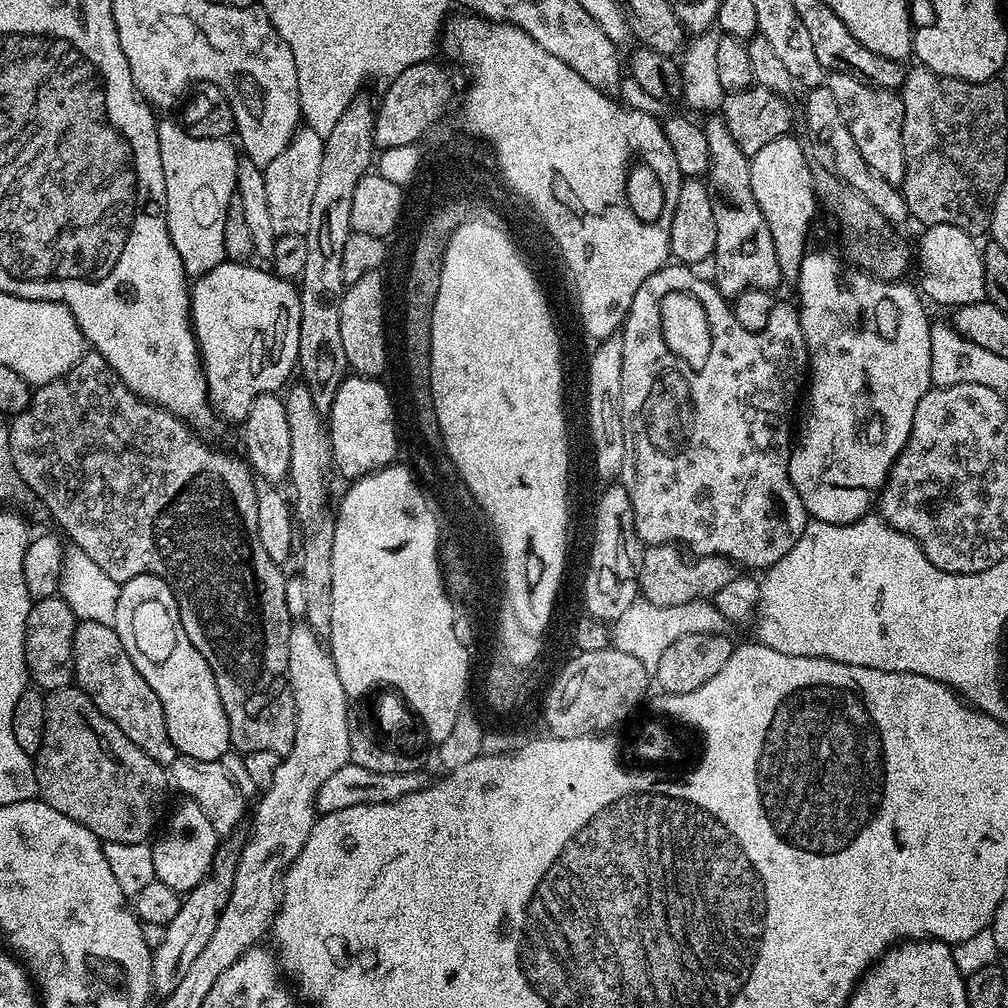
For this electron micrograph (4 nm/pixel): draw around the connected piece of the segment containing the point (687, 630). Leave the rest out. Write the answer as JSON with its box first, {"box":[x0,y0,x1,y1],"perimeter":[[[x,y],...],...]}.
{"box":[610,598,725,670],"perimeter":[[[637,598],[630,610],[626,610],[626,614],[619,616],[611,625],[610,640],[615,648],[626,654],[634,654],[634,658],[638,658],[642,666],[654,670],[664,651],[669,646],[674,646],[678,638],[686,638],[686,634],[720,634],[725,631],[724,627],[725,618],[711,599],[701,598],[682,606],[658,606]]]}

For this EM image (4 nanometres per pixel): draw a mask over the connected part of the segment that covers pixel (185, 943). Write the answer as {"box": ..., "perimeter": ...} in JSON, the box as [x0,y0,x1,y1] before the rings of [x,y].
{"box":[152,834,244,997],"perimeter":[[[232,834],[217,843],[211,873],[183,897],[178,914],[174,914],[174,918],[164,925],[162,942],[158,942],[152,954],[152,990],[157,997],[174,994],[175,988],[182,983],[182,978],[186,978],[190,966],[197,960],[198,954],[206,950],[206,942],[210,942],[210,934],[214,934],[214,926],[218,926],[218,918],[230,898],[244,842],[243,835]]]}

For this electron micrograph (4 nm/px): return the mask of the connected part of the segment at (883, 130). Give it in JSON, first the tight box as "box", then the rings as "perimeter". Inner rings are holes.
{"box":[826,72,906,185],"perimeter":[[[828,72],[826,86],[830,94],[834,94],[838,110],[842,110],[842,118],[846,118],[846,126],[854,137],[854,146],[858,146],[858,154],[866,158],[866,166],[870,166],[870,170],[874,170],[874,174],[878,174],[886,182],[903,185],[906,170],[906,154],[902,146],[904,107],[899,95],[875,88],[841,72]]]}

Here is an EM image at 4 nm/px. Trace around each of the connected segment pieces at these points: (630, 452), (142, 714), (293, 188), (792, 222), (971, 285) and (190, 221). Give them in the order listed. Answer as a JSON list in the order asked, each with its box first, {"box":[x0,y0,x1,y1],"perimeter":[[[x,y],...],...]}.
[{"box":[619,262,810,570],"perimeter":[[[679,262],[669,263],[660,268],[642,286],[638,286],[638,294],[634,294],[634,302],[628,311],[628,317],[622,325],[622,394],[620,395],[620,421],[624,427],[624,437],[626,438],[626,454],[624,455],[624,465],[620,468],[619,479],[622,481],[624,489],[628,491],[628,497],[632,503],[632,513],[636,516],[635,533],[645,545],[653,544],[675,544],[683,546],[689,553],[701,556],[723,556],[725,560],[731,560],[744,568],[760,568],[767,570],[774,567],[778,561],[790,550],[794,550],[794,542],[802,538],[802,530],[808,525],[809,514],[806,506],[802,506],[802,498],[798,490],[794,488],[794,482],[790,480],[790,470],[788,469],[788,459],[792,453],[794,443],[794,428],[792,432],[792,411],[796,408],[796,388],[803,389],[806,384],[806,373],[810,368],[810,357],[806,338],[802,334],[802,322],[800,321],[800,309],[795,303],[787,304],[786,301],[777,299],[772,306],[772,313],[766,322],[764,329],[768,331],[768,336],[772,342],[772,362],[758,362],[756,364],[756,376],[742,376],[742,384],[734,390],[732,404],[728,402],[728,410],[712,410],[708,408],[708,414],[698,414],[698,420],[688,420],[688,412],[698,412],[698,398],[696,394],[700,388],[702,378],[702,364],[694,364],[686,356],[674,356],[668,354],[654,332],[650,328],[642,328],[642,287],[644,290],[652,292],[668,292],[668,290],[678,290],[678,288],[704,288],[702,278],[694,278],[691,267],[685,266]]]},{"box":[72,620,178,766],"perimeter":[[[90,620],[77,623],[72,647],[72,671],[75,687],[82,689],[90,702],[94,702],[94,706],[98,706],[98,710],[102,710],[102,714],[106,714],[106,718],[110,718],[110,722],[114,722],[114,726],[118,726],[118,730],[122,730],[122,734],[138,746],[138,750],[150,754],[154,762],[165,766],[175,762],[178,753],[174,742],[170,742],[170,730],[166,730],[162,702],[158,702],[158,694],[150,690],[146,678],[142,678],[134,662],[130,662],[130,654],[126,654],[113,625]]]},{"box":[264,126,324,236],"perimeter":[[[304,126],[297,131],[291,142],[264,169],[266,199],[270,205],[270,222],[274,222],[277,236],[307,233],[310,226],[310,205],[314,202],[314,190],[318,186],[318,170],[322,170],[324,137],[314,134]]]},{"box":[750,134,818,282],"perimeter":[[[789,134],[774,138],[774,142],[766,142],[766,146],[750,158],[750,190],[754,190],[754,202],[758,202],[766,218],[766,226],[770,226],[780,275],[785,281],[792,282],[800,279],[800,267],[810,248],[808,231],[812,228],[816,208],[818,212],[816,187],[812,185],[813,165],[808,164],[803,146],[794,137]]]},{"box":[918,223,986,308],"perimeter":[[[945,223],[927,225],[918,248],[918,268],[922,272],[922,288],[925,294],[940,306],[957,308],[962,305],[977,304],[986,298],[985,294],[985,268],[983,251],[975,237],[968,232],[960,230],[956,226],[949,226]]]},{"box":[156,119,238,278],"perimeter":[[[161,119],[156,126],[162,170],[166,178],[164,210],[170,236],[182,258],[185,273],[189,277],[199,278],[226,260],[226,210],[236,190],[238,148],[228,138],[198,138],[190,134],[183,123],[173,120]]]}]

